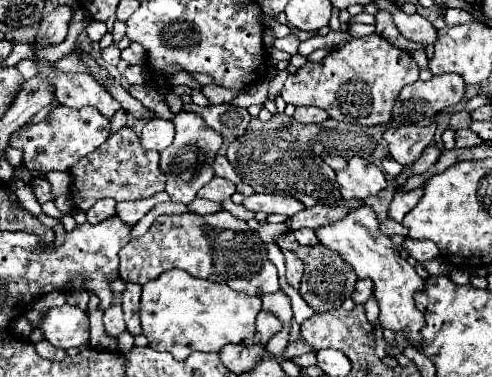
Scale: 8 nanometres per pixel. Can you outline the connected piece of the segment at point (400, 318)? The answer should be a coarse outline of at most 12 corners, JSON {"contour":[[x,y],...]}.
{"contour":[[373,208],[317,228],[357,278],[373,280],[381,326],[421,340],[425,284]]}

